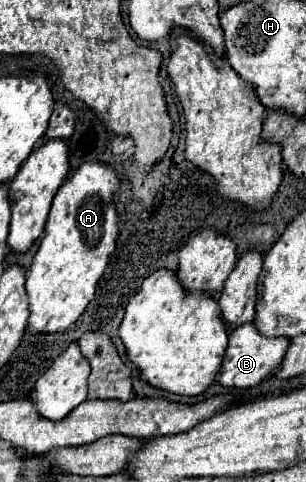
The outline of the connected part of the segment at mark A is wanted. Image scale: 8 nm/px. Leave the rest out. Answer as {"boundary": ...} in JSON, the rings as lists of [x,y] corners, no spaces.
{"boundary":[[[83,162],[71,178],[65,180],[65,184],[57,190],[51,212],[45,226],[45,236],[41,240],[41,246],[31,262],[31,268],[27,272],[27,294],[29,294],[29,330],[31,332],[61,332],[67,330],[87,308],[87,304],[93,300],[97,282],[107,270],[109,256],[117,248],[117,236],[119,236],[119,214],[113,202],[115,192],[121,188],[121,180],[117,176],[117,170],[111,164],[105,162]]]}

